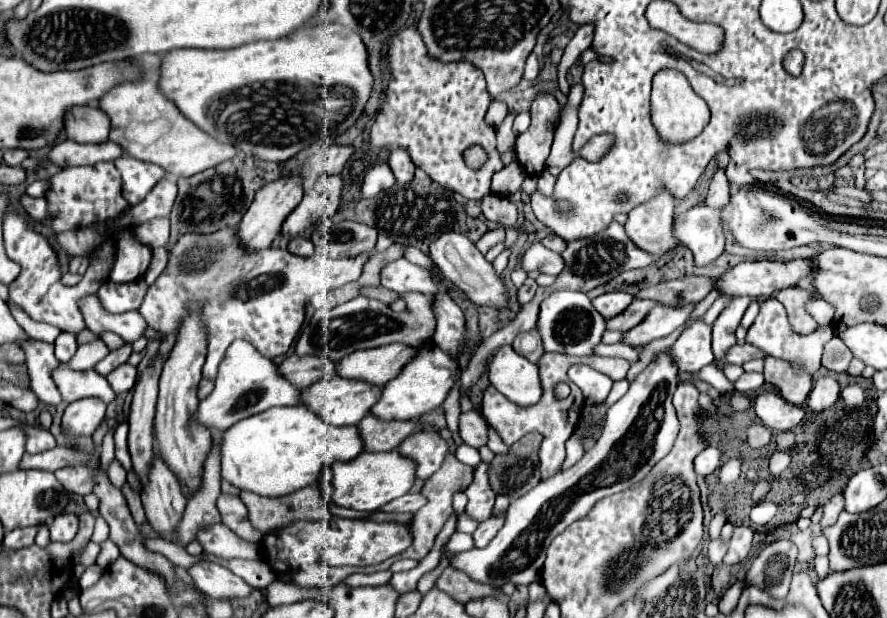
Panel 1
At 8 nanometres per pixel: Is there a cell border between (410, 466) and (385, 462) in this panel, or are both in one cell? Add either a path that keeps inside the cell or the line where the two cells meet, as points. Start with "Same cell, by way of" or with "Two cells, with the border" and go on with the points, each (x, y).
Same cell, by way of (398, 467)

